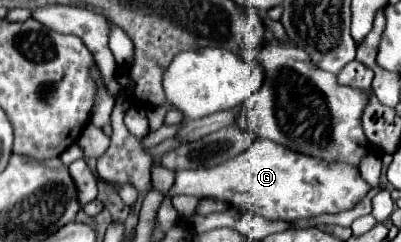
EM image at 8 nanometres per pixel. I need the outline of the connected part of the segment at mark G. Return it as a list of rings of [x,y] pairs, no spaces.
[[[258,138],[244,154],[224,162],[222,166],[176,172],[176,182],[166,198],[170,200],[174,194],[214,198],[228,202],[234,208],[246,208],[268,220],[290,222],[352,210],[368,196],[370,190],[370,184],[354,166],[346,166],[344,162],[318,162],[318,158],[310,158],[306,154],[286,150],[286,146],[278,146],[266,138]]]

